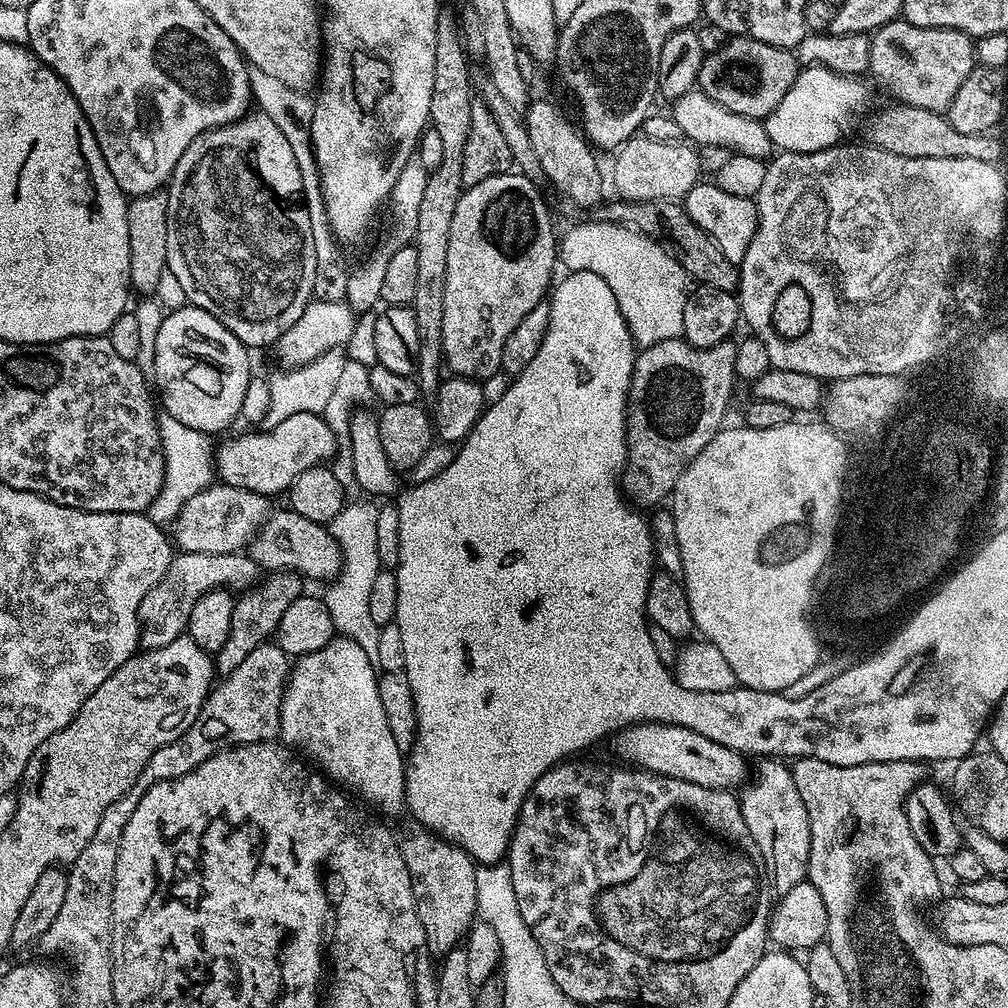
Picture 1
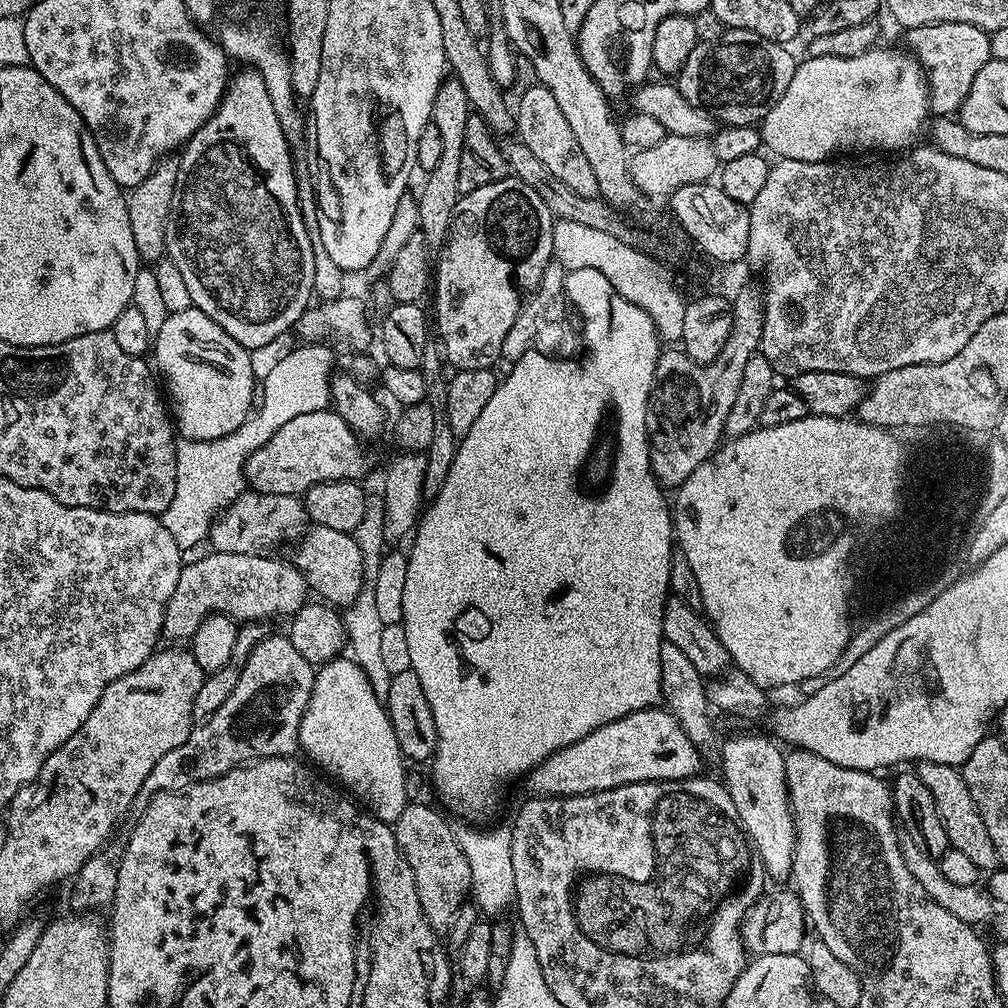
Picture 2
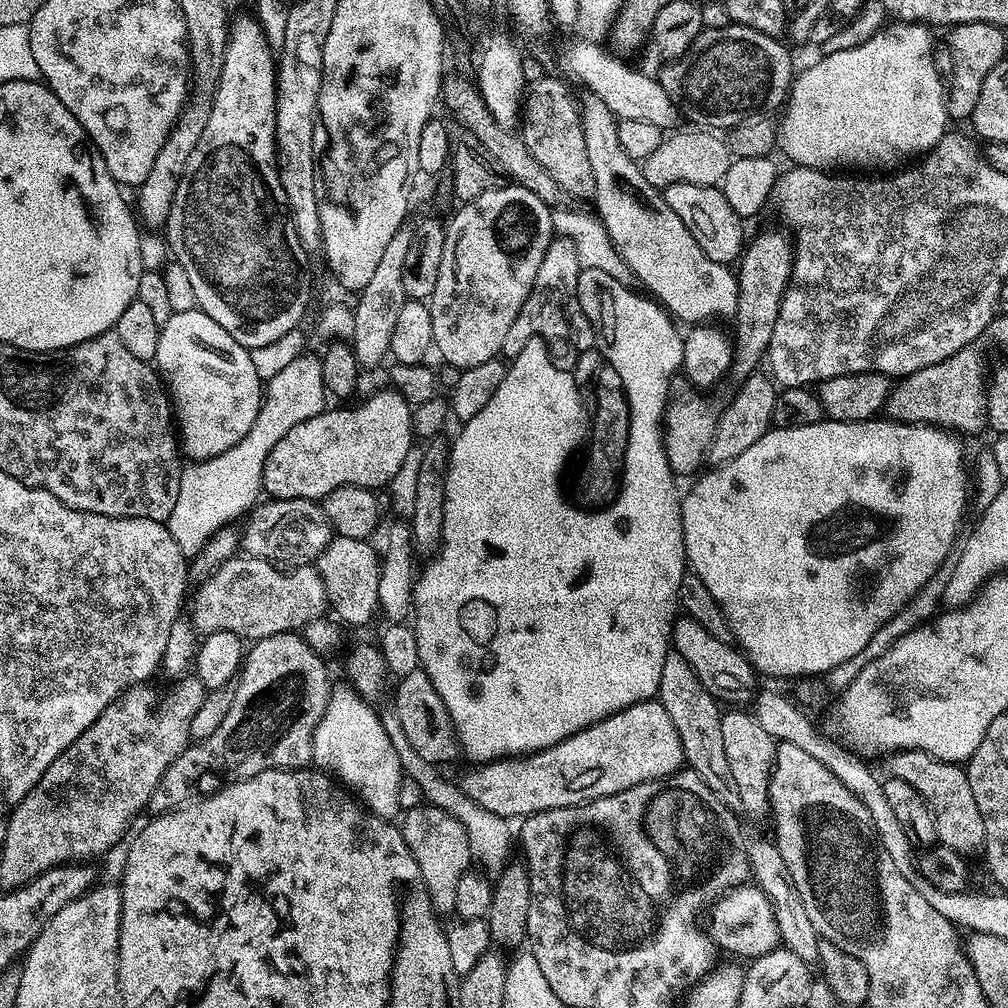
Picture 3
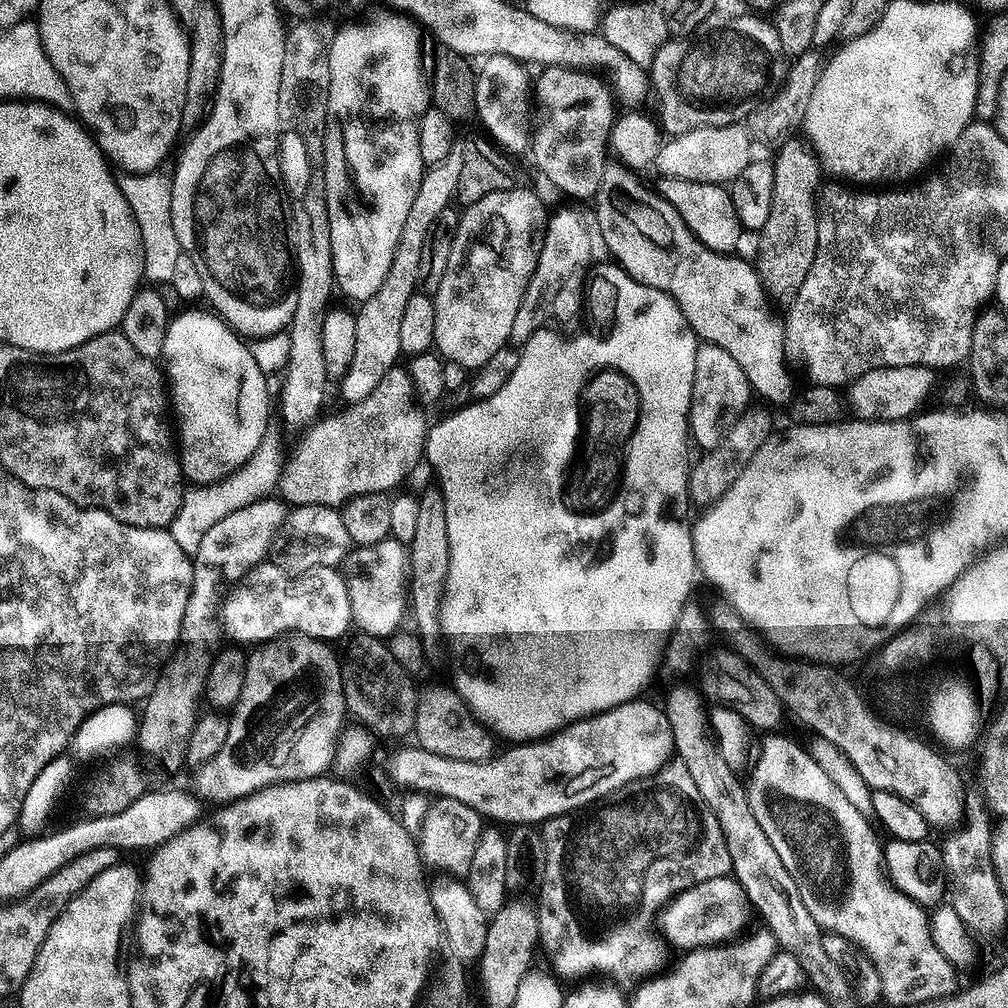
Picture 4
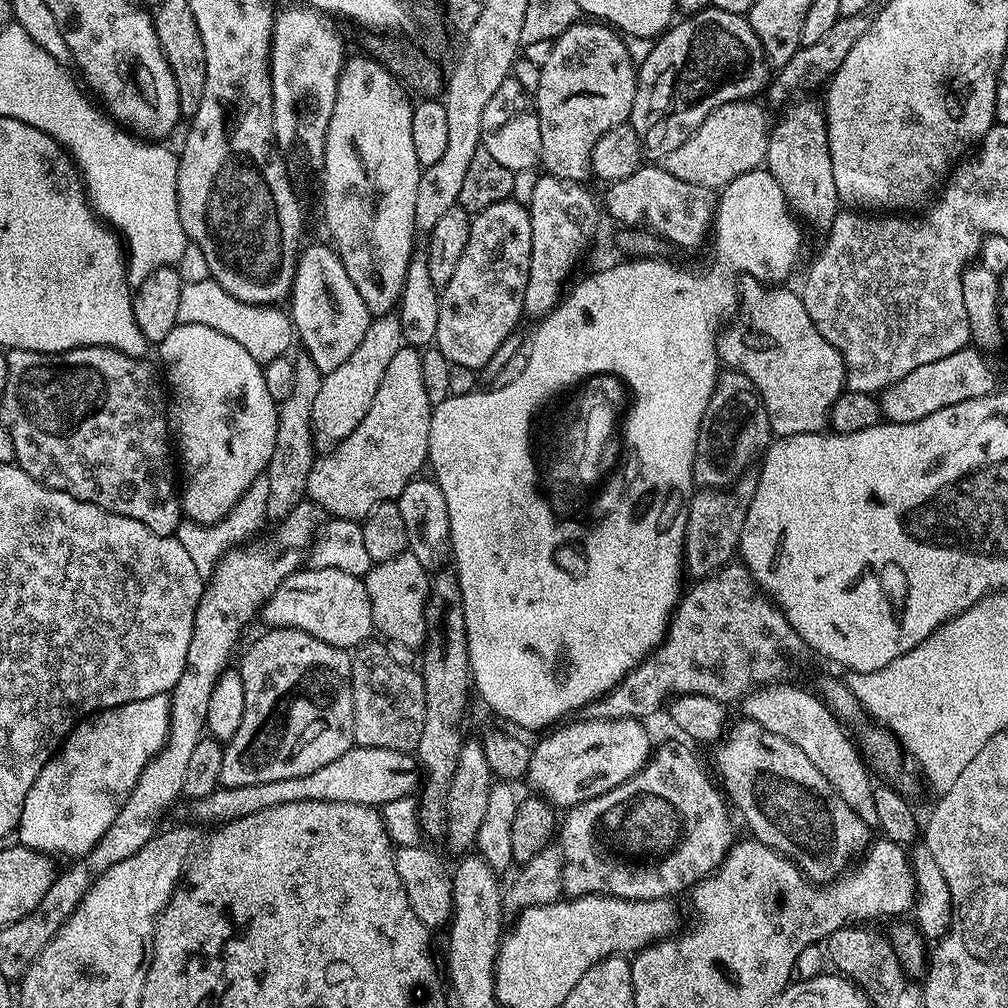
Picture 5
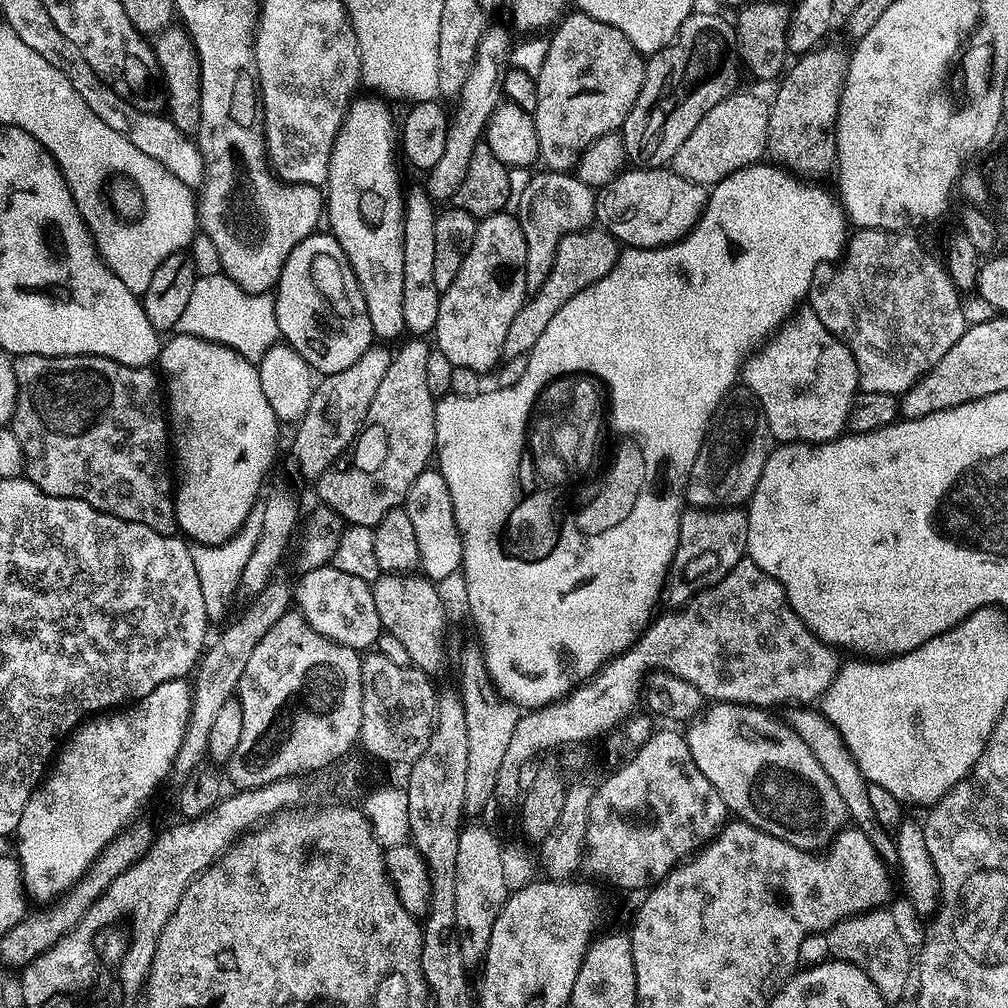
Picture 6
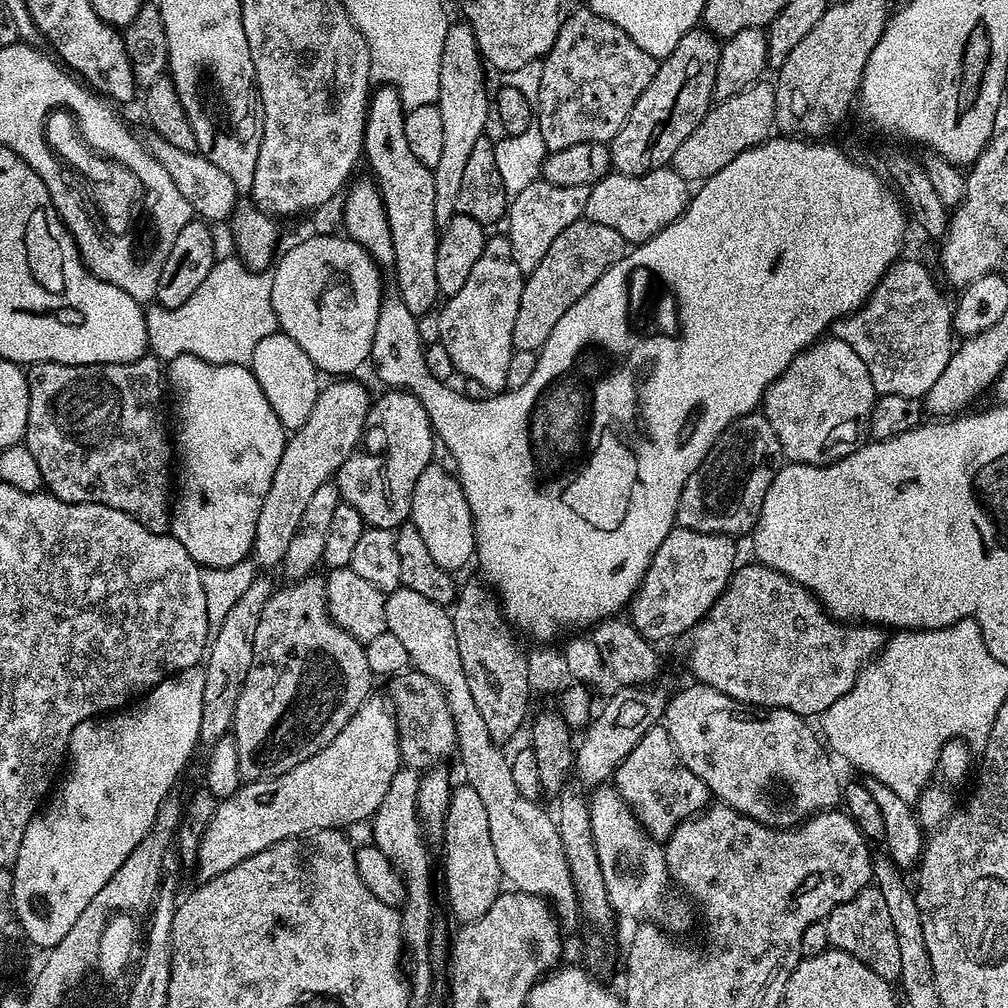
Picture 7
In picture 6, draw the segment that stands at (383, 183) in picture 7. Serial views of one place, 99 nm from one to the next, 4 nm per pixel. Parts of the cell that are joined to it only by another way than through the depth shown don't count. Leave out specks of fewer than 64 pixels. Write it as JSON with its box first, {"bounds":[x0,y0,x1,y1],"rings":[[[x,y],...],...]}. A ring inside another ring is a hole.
{"bounds":[402,191,440,338],"rings":[[[427,191],[408,192],[404,198],[404,229],[402,230],[402,316],[405,329],[413,337],[424,338],[438,322],[440,291],[434,283],[434,222],[437,205]]]}

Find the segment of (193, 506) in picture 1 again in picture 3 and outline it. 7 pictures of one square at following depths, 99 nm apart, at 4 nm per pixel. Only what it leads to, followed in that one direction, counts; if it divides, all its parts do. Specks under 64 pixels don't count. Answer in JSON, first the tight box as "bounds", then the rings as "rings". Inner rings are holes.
{"bounds":[242,498,334,570],"rings":[[[268,498],[251,509],[251,516],[248,526],[242,530],[243,551],[249,556],[256,556],[259,560],[269,560],[271,564],[283,566],[288,570],[311,565],[334,539],[328,515],[314,500]]]}

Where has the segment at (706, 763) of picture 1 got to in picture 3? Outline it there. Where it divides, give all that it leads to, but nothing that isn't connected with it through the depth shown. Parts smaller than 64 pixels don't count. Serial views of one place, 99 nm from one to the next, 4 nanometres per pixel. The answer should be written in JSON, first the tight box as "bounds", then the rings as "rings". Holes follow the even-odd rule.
{"bounds":[458,698,684,818],"rings":[[[653,698],[623,708],[540,752],[472,766],[476,768],[459,778],[458,785],[482,810],[505,818],[523,818],[542,810],[618,794],[647,780],[661,780],[681,771],[684,763],[678,731],[659,700]]]}

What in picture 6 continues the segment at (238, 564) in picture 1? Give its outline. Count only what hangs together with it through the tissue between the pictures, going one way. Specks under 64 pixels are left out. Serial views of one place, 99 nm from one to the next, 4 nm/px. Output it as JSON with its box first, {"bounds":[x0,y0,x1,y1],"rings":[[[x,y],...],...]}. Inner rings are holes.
{"bounds":[294,566,382,650],"rings":[[[335,566],[315,568],[301,577],[294,588],[294,600],[318,634],[357,650],[368,650],[375,645],[382,629],[369,581],[354,578],[354,574],[346,574],[346,570]]]}

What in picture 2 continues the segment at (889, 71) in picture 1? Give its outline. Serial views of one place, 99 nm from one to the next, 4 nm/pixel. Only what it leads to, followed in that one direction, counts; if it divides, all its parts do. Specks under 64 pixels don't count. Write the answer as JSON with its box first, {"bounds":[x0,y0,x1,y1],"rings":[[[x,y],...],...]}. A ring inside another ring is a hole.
{"bounds":[903,22,992,117],"rings":[[[942,22],[907,29],[903,35],[908,43],[907,51],[915,56],[924,72],[931,111],[936,116],[955,117],[962,102],[966,102],[966,94],[970,94],[970,85],[974,83],[978,70],[992,59],[989,33],[966,22]]]}

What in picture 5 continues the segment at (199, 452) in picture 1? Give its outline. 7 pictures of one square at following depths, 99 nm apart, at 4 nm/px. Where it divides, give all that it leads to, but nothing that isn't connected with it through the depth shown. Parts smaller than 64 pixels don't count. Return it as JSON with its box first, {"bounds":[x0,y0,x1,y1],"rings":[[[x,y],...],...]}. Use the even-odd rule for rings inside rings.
{"bounds":[175,475,270,576],"rings":[[[262,475],[244,491],[242,498],[230,510],[230,514],[226,514],[226,518],[222,518],[217,524],[195,524],[187,518],[181,519],[175,537],[178,542],[182,542],[186,554],[190,554],[194,566],[198,566],[200,576],[211,576],[217,562],[229,550],[251,541],[257,535],[255,532],[266,524],[266,502],[270,502],[270,482],[267,475]]]}

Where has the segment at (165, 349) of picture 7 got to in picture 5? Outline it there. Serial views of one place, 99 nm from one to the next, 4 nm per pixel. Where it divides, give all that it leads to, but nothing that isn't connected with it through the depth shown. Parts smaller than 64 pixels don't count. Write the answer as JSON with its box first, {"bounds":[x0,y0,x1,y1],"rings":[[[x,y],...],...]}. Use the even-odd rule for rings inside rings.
{"bounds":[178,278,294,366],"rings":[[[211,278],[202,282],[185,283],[182,299],[178,302],[178,324],[201,324],[213,326],[226,338],[234,338],[238,346],[250,354],[261,366],[268,365],[272,360],[289,355],[288,347],[294,343],[292,318],[283,307],[271,304],[247,304],[241,300],[220,298],[216,304],[216,320],[212,318],[212,296],[224,296],[222,286]]]}

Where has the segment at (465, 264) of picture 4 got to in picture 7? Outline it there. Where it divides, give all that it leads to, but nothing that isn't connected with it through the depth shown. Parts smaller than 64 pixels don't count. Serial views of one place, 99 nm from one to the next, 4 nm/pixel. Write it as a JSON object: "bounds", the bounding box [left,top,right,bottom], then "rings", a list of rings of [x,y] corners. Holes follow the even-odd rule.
{"bounds":[439,235,526,394],"rings":[[[489,235],[482,246],[482,255],[470,270],[466,286],[458,294],[447,297],[439,309],[440,339],[454,362],[456,372],[463,379],[474,379],[486,386],[490,394],[499,394],[508,388],[506,370],[514,351],[514,317],[518,315],[518,302],[522,302],[522,290],[526,274],[518,270],[514,254],[510,250],[507,235]]]}

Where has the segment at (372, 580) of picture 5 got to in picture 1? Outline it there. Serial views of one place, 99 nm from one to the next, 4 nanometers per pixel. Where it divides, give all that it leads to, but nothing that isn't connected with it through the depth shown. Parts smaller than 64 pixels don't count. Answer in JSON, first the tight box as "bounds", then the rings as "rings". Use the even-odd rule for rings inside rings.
{"bounds":[250,510,341,581],"rings":[[[291,510],[273,511],[269,515],[250,541],[250,555],[261,569],[295,572],[309,581],[331,581],[341,566],[340,548],[329,529],[318,522],[310,522],[310,518],[302,518],[302,514]]]}

